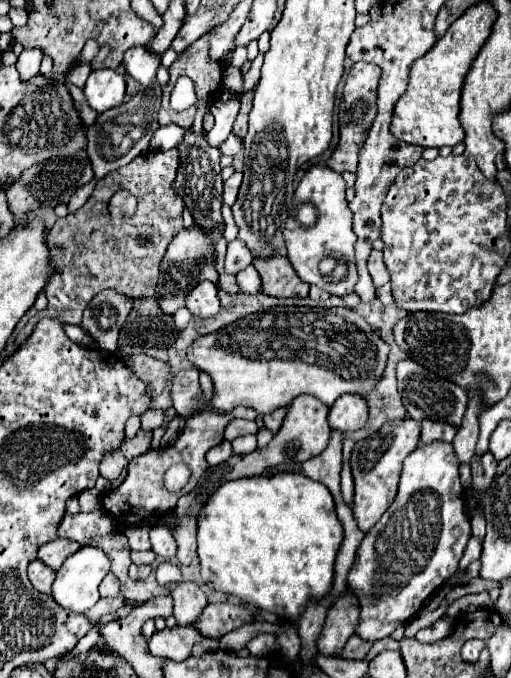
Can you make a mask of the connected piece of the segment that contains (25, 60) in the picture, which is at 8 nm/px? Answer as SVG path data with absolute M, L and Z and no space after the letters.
M23 51L19 61L17 61L17 71L21 79L31 79L39 73L39 65L41 65L43 55L39 51Z

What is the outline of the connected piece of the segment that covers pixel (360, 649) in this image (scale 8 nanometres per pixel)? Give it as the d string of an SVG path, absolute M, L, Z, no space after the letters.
M351 635L349 641L345 643L345 649L341 649L341 653L335 657L339 657L339 659L363 659L367 655L367 651L371 649L371 645L373 643L367 643L361 637Z

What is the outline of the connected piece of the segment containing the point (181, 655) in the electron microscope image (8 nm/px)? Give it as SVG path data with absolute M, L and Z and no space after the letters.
M187 625L187 627L157 631L149 641L149 651L157 657L181 661L181 659L187 659L187 655L191 655L191 649L195 643L203 643L207 651L219 649L219 641L205 639L195 631L193 625Z

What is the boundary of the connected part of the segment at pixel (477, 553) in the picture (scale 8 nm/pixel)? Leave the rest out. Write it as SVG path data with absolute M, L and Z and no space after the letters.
M472 536L471 539L469 539L467 549L465 549L465 555L463 555L463 559L461 559L459 569L465 569L473 559L479 559L479 557L481 557L481 539Z

